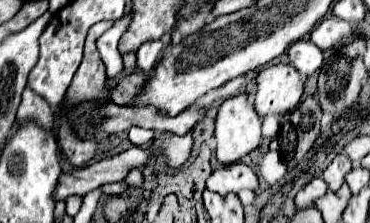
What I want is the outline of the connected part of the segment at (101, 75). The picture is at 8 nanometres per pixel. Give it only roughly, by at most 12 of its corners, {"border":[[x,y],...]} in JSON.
{"border":[[113,23],[89,29],[89,45],[77,69],[65,105],[107,97],[105,65],[95,39]]}

